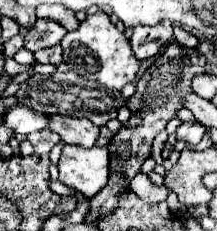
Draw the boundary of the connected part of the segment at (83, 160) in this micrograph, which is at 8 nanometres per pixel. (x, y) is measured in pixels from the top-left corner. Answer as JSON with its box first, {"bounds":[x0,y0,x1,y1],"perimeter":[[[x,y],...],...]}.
{"bounds":[57,145,109,197],"perimeter":[[[63,145],[57,167],[61,183],[77,189],[85,197],[93,197],[109,179],[109,151],[97,145],[91,149]]]}

